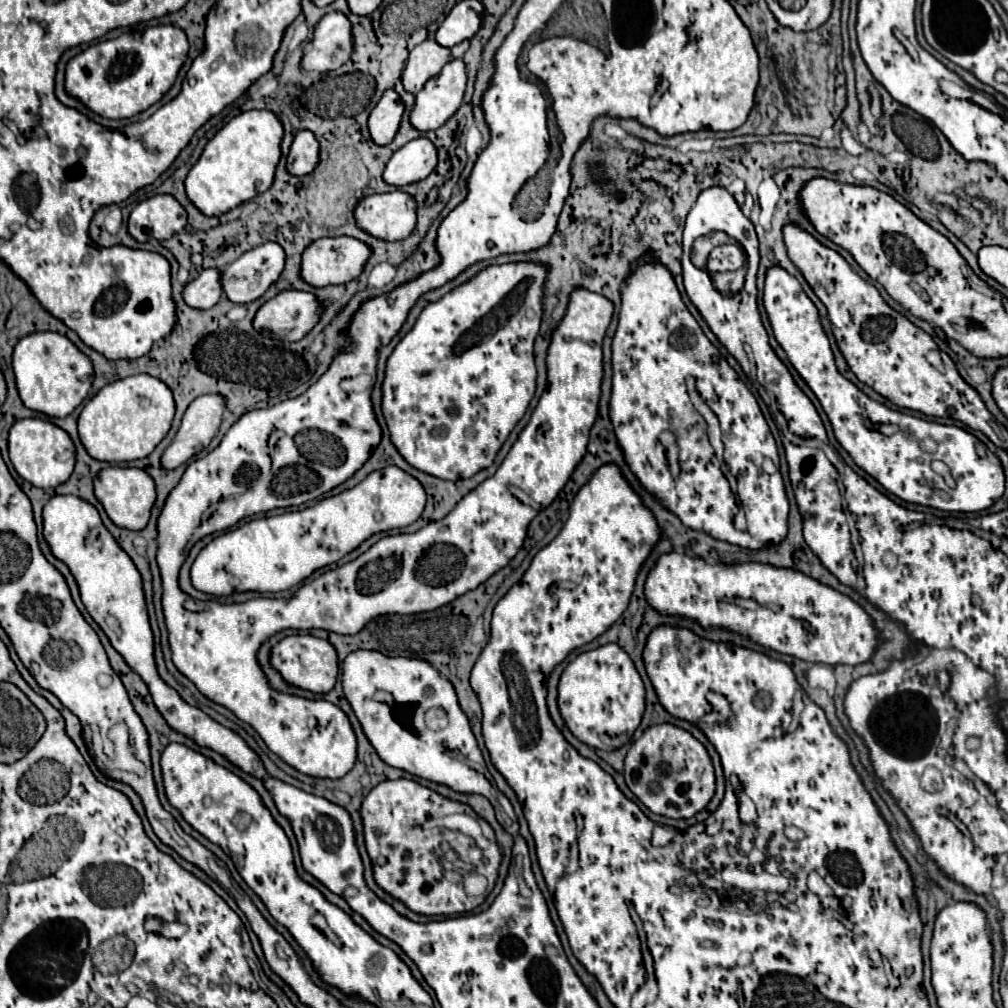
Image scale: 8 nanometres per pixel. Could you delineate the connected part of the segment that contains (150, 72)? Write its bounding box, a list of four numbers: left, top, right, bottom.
[65,25,187,119]

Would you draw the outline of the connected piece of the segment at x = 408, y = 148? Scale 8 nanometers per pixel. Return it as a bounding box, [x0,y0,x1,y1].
[383,137,437,187]

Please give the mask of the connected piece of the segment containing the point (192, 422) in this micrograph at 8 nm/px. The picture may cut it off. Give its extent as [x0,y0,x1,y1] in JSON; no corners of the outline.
[161,395,225,469]

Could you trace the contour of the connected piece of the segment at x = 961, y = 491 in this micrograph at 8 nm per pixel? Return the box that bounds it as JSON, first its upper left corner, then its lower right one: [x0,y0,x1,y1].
[763,267,1005,513]

